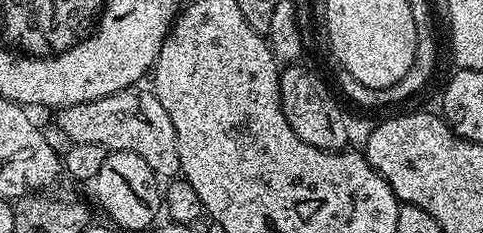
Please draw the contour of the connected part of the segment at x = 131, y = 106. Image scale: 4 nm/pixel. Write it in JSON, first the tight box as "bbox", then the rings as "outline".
{"bbox":[54,86,180,180],"outline":[[[147,86],[118,89],[118,93],[110,93],[94,101],[59,108],[55,115],[54,126],[65,134],[69,144],[85,143],[102,146],[107,152],[138,153],[138,157],[142,157],[142,161],[146,161],[161,180],[180,175],[174,125],[170,125],[170,117],[166,117],[166,109],[162,109],[162,101],[158,101],[156,92]]]}

